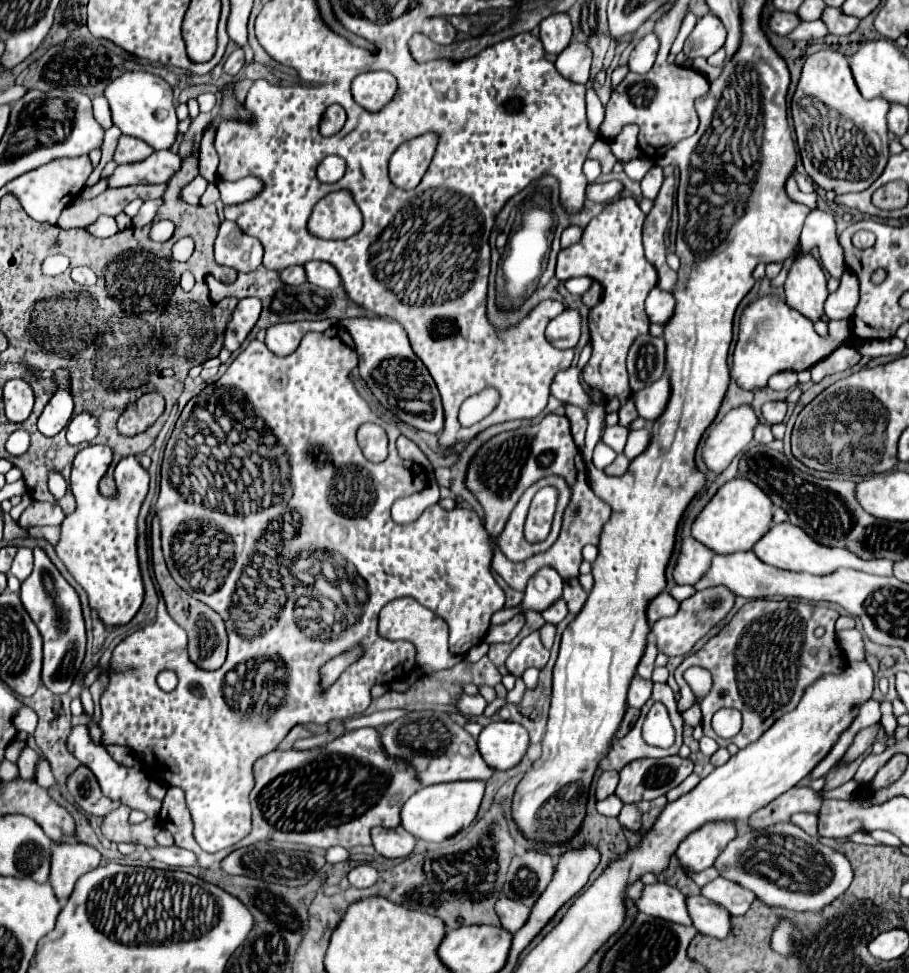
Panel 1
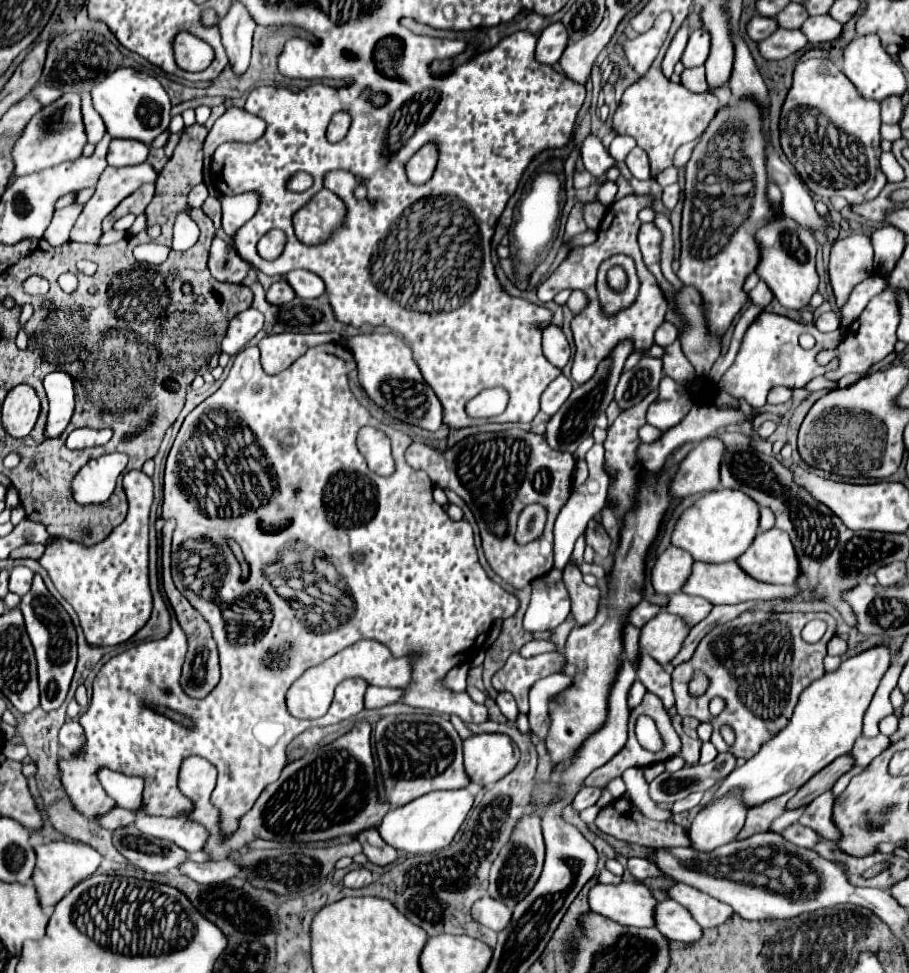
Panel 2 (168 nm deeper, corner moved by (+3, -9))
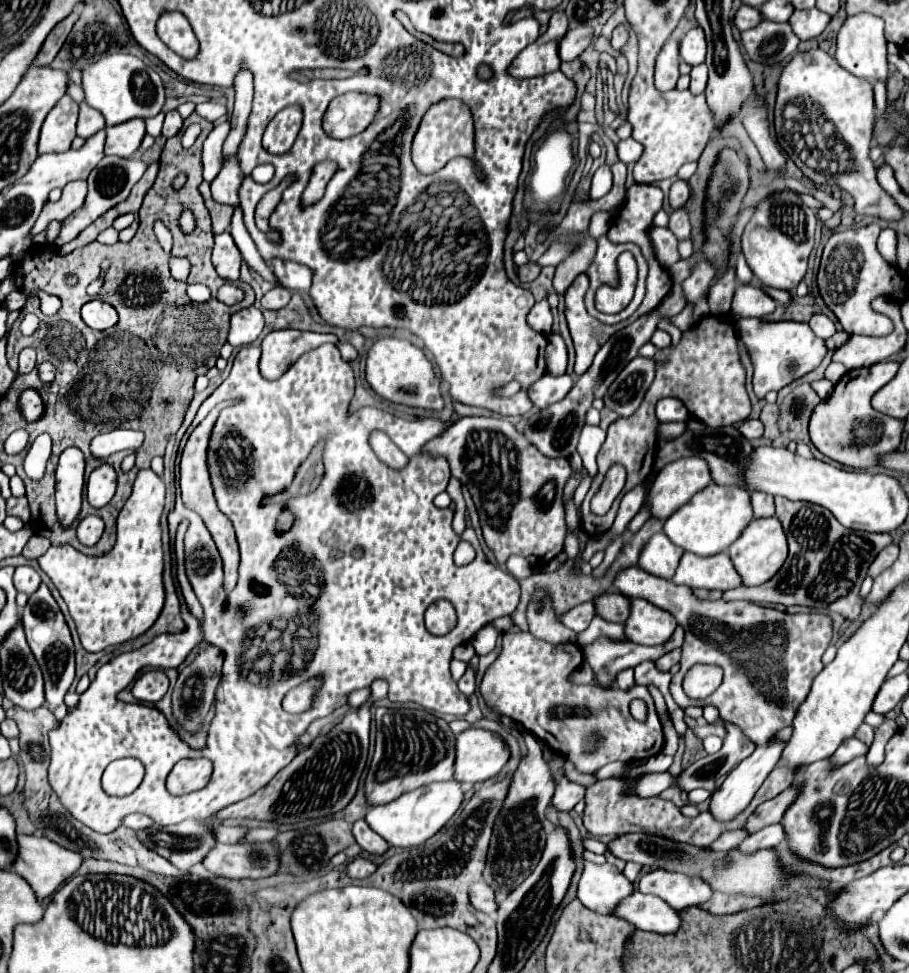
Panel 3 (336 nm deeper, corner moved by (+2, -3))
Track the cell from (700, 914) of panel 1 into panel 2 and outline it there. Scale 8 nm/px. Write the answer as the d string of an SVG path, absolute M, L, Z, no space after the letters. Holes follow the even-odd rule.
M673 899L657 905L655 923L657 929L671 941L693 943L703 937L703 927L695 921L695 917L691 917L691 913L687 913L687 909L683 909L683 905Z

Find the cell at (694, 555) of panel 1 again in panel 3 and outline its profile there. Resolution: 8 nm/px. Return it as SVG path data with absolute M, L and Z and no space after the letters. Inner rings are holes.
M654 533L644 545L638 565L656 577L672 579L682 553L682 547L674 545L664 533Z

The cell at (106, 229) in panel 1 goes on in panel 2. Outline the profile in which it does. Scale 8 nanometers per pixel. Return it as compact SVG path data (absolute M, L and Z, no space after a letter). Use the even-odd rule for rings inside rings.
M141 163L141 165L133 165L133 167L107 167L95 187L95 195L85 203L83 213L79 215L75 227L71 229L71 241L77 243L99 243L99 239L103 237L101 231L101 221L127 197L131 195L135 189L139 189L145 183L155 183L157 181L157 171L153 169L151 163Z

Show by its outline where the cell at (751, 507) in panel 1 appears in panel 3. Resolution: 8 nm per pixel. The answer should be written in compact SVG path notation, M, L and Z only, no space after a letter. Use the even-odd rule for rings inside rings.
M710 483L666 519L664 533L670 537L674 545L682 547L684 551L706 557L706 555L716 555L726 551L728 545L732 545L738 539L738 535L752 519L754 515L752 515L748 491L736 485Z

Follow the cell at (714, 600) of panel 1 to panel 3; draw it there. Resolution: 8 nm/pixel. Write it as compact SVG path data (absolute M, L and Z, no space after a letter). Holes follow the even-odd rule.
M630 599L630 617L624 623L624 635L632 643L662 645L678 627L672 613L648 603L646 599Z

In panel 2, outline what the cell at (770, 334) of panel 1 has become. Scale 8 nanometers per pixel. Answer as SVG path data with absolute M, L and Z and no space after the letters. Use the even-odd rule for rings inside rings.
M761 313L747 329L741 349L737 353L735 363L729 367L729 371L721 377L719 387L727 393L731 393L737 399L745 399L751 407L759 409L765 405L765 397L771 387L775 385L785 385L791 389L803 387L807 381L813 377L819 377L831 369L837 367L837 361L833 361L829 367L821 367L815 363L815 355L821 349L837 349L839 343L843 341L841 331L833 333L821 333L813 325L803 325L797 323L789 317L775 315L775 313ZM801 333L811 333L815 337L815 347L813 349L803 349L799 345L799 335Z

